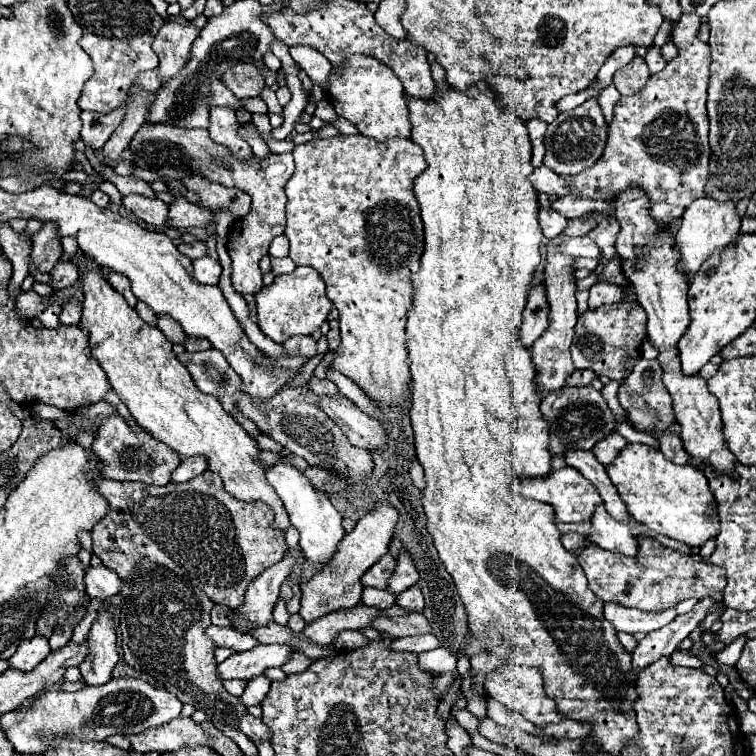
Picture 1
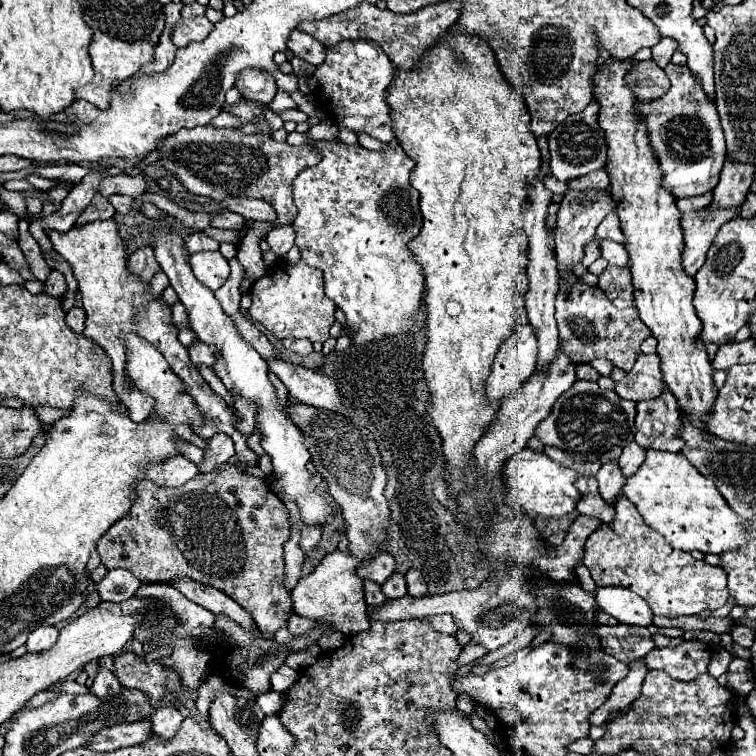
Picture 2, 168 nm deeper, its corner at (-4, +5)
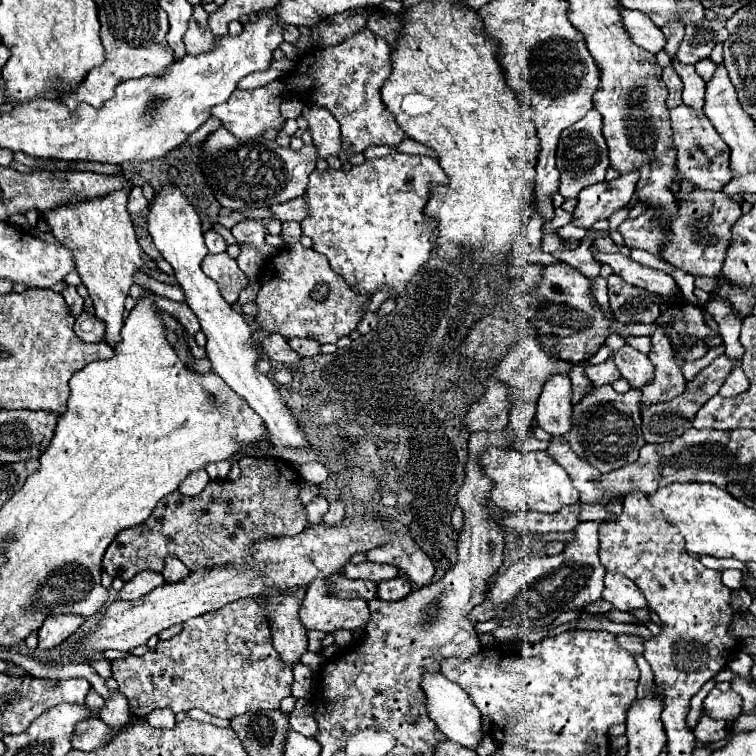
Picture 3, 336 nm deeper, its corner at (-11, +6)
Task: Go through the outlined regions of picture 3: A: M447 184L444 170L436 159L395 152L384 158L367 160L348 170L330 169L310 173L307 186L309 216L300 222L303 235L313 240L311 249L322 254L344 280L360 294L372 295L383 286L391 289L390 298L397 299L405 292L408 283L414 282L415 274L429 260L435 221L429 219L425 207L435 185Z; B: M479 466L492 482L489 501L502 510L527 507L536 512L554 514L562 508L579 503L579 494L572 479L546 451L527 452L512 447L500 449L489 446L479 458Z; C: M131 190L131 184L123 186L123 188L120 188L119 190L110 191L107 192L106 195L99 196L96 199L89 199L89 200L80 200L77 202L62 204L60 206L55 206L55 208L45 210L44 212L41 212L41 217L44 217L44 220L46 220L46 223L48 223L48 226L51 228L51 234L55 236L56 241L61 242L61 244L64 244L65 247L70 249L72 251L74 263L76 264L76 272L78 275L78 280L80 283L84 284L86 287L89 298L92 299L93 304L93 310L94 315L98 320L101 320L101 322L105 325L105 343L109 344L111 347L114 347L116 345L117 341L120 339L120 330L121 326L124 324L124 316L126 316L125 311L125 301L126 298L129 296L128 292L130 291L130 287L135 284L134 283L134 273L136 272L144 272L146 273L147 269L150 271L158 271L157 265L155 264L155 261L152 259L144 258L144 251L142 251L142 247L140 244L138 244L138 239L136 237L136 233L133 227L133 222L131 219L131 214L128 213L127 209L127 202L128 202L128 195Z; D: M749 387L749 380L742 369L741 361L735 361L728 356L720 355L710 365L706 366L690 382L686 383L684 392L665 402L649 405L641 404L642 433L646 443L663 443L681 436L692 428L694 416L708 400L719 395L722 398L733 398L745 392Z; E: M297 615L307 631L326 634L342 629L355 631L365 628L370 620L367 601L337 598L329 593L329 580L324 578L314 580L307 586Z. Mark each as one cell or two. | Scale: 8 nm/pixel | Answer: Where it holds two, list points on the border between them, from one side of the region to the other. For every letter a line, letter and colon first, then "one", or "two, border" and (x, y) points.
A: one
B: one
C: one
D: two, border (740, 365), (737, 364), (729, 372), (721, 384), (717, 392), (718, 394)
E: one

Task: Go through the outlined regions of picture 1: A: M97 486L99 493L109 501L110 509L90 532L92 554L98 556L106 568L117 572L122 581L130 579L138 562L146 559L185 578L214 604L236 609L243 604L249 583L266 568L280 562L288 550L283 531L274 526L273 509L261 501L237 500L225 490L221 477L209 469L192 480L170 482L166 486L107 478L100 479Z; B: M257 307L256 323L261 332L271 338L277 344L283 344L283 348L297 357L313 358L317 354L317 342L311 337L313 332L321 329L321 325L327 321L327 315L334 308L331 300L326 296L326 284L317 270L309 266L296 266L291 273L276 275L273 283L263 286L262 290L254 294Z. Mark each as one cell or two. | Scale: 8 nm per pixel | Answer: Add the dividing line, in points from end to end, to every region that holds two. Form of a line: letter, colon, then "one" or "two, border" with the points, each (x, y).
A: one
B: two, border (310, 335), (292, 335), (283, 344)

